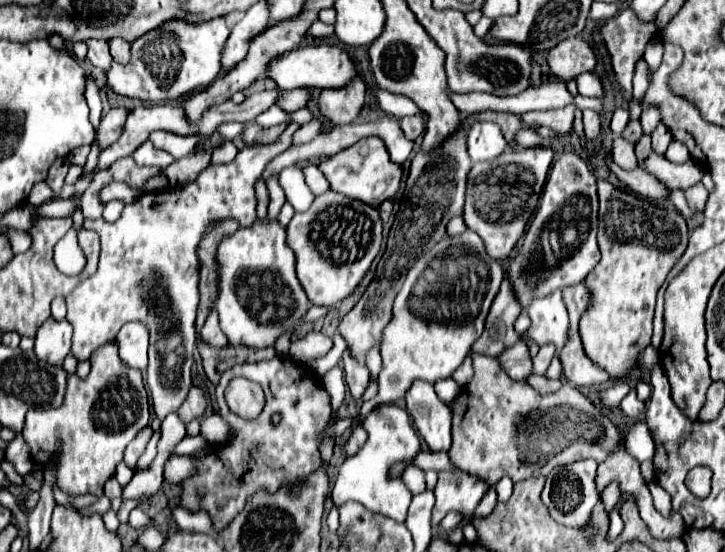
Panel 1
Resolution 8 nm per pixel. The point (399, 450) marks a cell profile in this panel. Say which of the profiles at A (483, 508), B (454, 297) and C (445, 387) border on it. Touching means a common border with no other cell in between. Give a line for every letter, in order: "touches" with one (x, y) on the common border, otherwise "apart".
A: apart
B: touches (377, 407)
C: apart

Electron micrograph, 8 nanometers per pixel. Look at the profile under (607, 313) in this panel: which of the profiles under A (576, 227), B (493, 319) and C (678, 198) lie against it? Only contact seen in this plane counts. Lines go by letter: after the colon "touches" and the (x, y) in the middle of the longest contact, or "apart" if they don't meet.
A: touches (596, 232)
B: apart
C: touches (678, 210)

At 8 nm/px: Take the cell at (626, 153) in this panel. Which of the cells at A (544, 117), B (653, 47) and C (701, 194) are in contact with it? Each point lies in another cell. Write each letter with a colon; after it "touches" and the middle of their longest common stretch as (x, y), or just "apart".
A: apart
B: apart
C: apart

